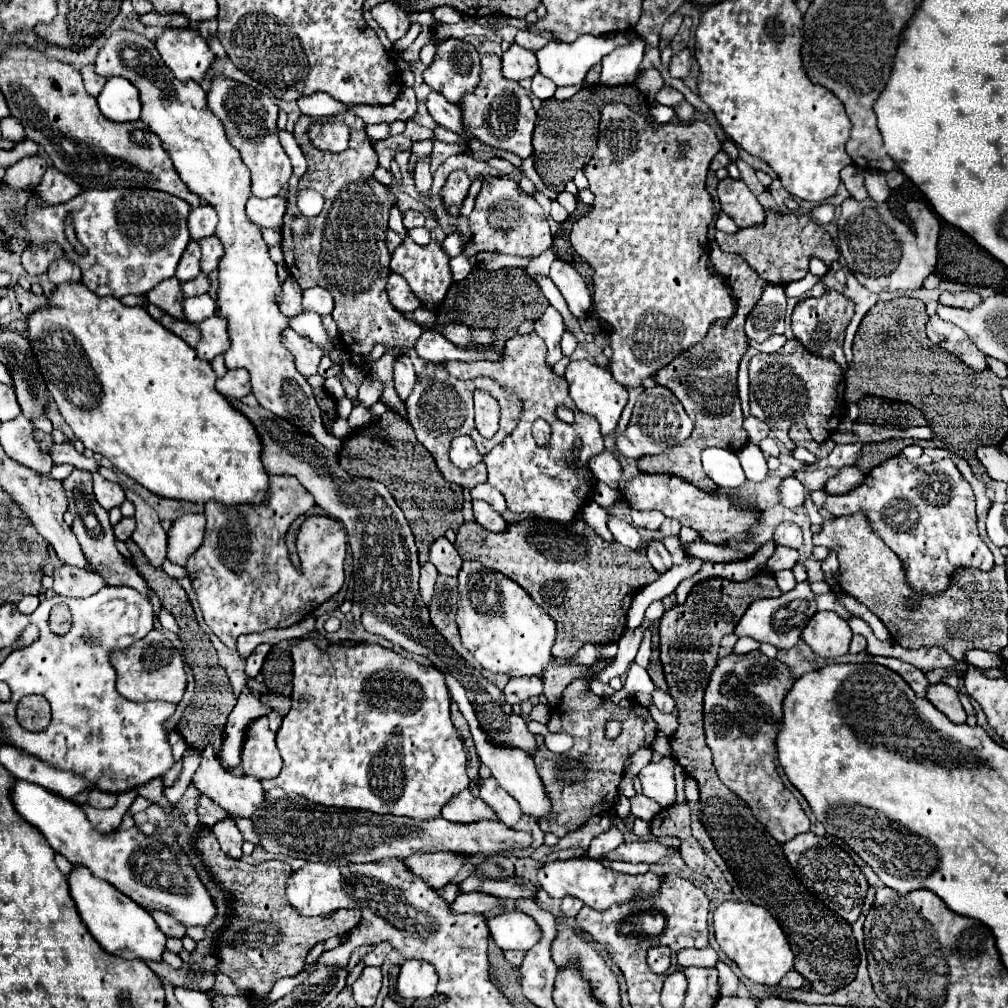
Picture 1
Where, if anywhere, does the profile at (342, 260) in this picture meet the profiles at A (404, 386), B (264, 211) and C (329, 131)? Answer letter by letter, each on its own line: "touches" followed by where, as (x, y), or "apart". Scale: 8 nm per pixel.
A: touches (393, 377)
B: touches (285, 214)
C: touches (328, 150)

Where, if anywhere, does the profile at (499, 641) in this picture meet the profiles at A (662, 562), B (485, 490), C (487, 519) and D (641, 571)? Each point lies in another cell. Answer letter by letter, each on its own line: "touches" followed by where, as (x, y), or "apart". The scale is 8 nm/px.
A: apart
B: apart
C: apart
D: touches (526, 591)

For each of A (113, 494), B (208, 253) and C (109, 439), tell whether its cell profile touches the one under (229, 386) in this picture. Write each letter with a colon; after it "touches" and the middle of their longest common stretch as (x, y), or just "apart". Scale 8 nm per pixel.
A: apart
B: apart
C: touches (219, 391)

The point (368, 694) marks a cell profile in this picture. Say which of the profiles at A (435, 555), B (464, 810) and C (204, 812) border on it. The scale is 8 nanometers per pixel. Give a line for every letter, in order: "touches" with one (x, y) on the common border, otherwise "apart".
A: apart
B: touches (449, 799)
C: apart

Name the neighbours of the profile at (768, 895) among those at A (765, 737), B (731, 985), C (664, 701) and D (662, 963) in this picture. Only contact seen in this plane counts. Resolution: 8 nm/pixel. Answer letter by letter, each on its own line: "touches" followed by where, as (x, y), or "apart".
A: touches (716, 768)
B: apart
C: touches (673, 698)
D: apart

